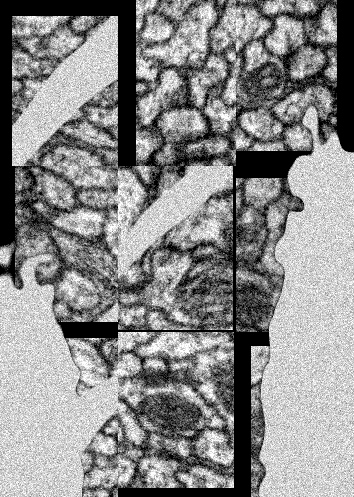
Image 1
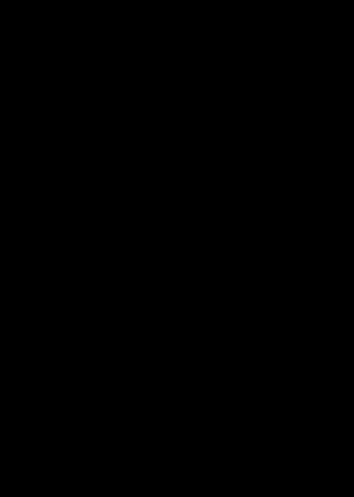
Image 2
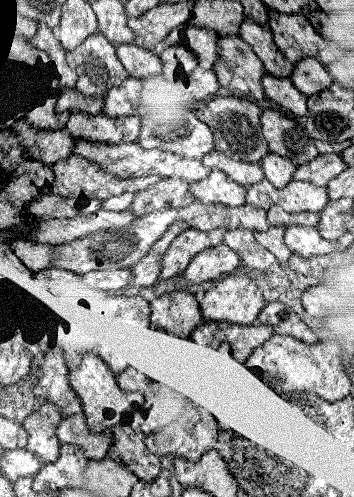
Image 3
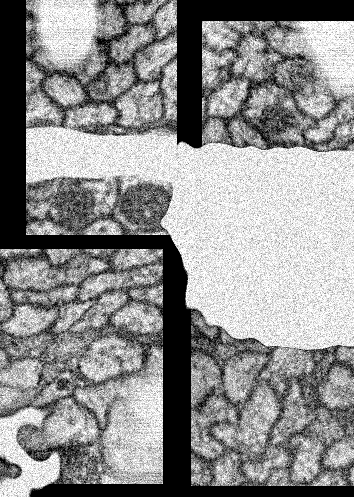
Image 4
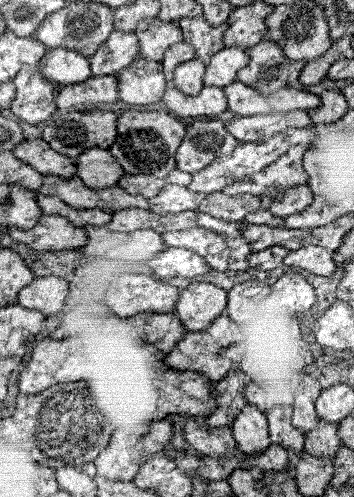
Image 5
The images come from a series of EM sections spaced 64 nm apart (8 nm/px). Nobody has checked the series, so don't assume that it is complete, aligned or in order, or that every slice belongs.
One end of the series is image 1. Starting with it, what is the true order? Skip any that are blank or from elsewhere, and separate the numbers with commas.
1, 3, 4, 5

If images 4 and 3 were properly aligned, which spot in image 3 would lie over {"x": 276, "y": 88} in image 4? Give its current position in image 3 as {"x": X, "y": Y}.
{"x": 97, "y": 39}

